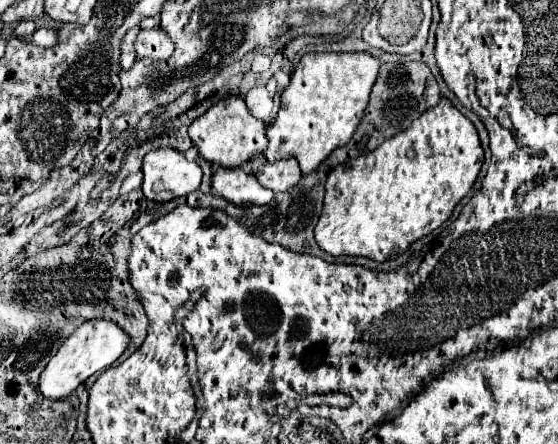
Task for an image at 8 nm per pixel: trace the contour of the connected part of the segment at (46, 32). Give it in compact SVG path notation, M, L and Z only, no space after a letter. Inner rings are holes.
M40 27L32 37L22 37L24 43L34 43L40 47L52 47L58 43L58 29L54 27Z

